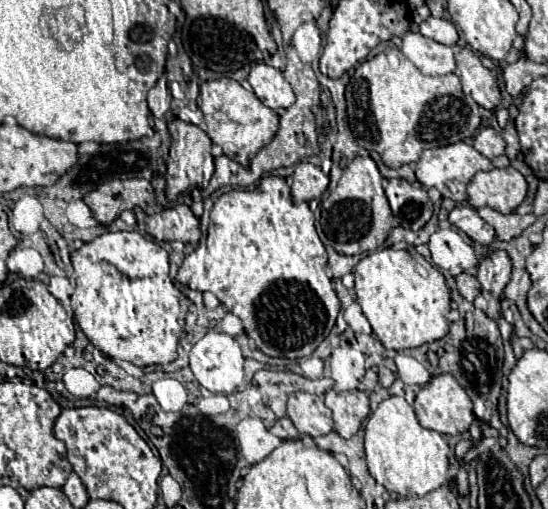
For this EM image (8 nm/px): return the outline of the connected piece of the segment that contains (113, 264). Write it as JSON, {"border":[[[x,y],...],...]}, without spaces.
{"border":[[[136,231],[102,233],[72,253],[76,291],[72,311],[86,339],[108,359],[124,359],[138,367],[168,365],[176,359],[176,347],[184,335],[190,299],[168,277],[168,251]]]}

